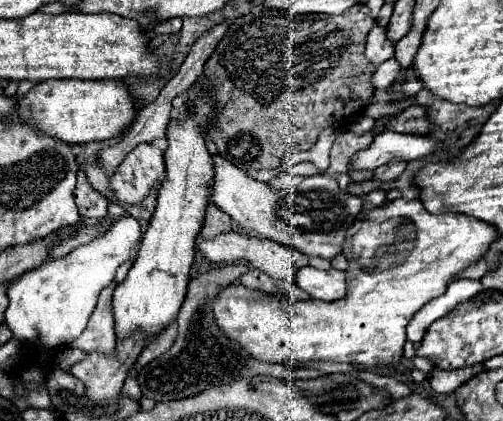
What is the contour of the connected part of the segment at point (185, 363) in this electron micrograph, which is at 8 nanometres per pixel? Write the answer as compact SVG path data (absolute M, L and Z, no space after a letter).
M232 264L232 266L222 266L218 270L206 272L190 280L186 300L178 314L180 328L178 328L178 338L174 346L160 358L146 364L142 372L138 374L142 396L152 398L156 402L166 402L166 400L182 400L188 396L196 396L208 388L232 384L234 380L252 380L254 376L270 376L270 378L290 378L290 376L318 378L322 376L320 370L312 370L312 368L288 370L284 364L260 362L252 358L244 348L240 348L238 342L222 334L222 330L216 326L216 318L212 314L212 304L208 298L216 298L220 288L226 288L228 284L232 284L232 280L240 278L246 270L248 266Z

